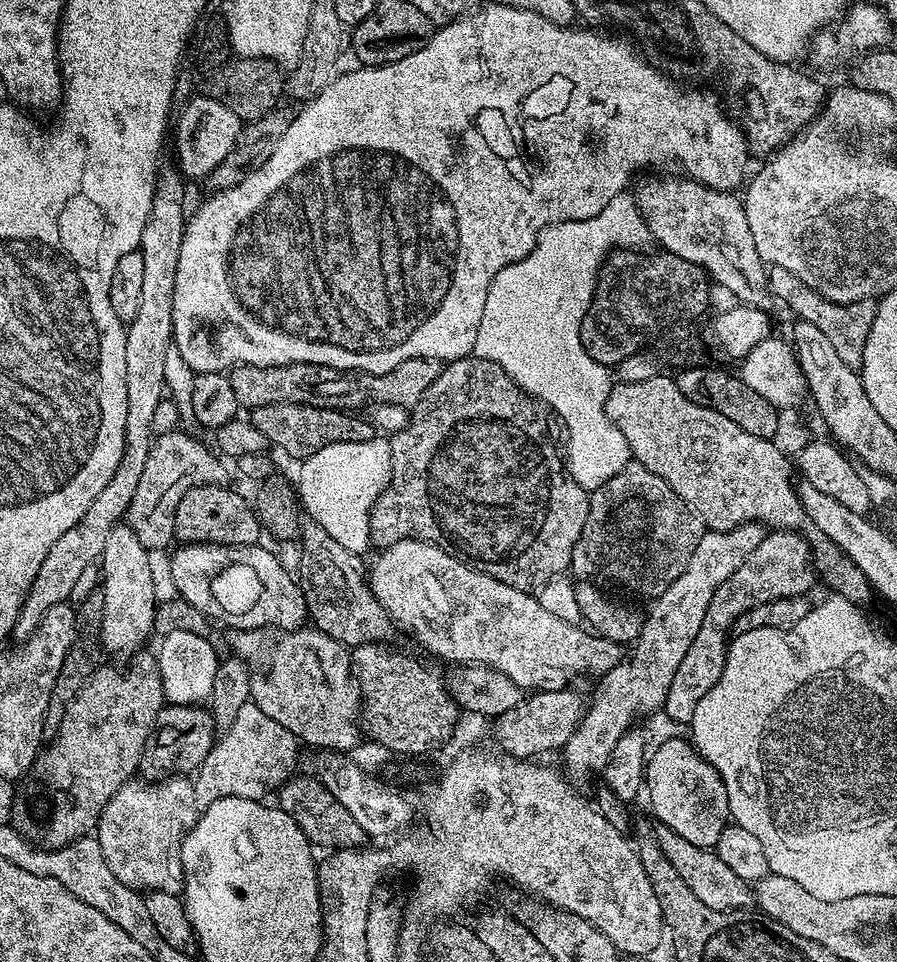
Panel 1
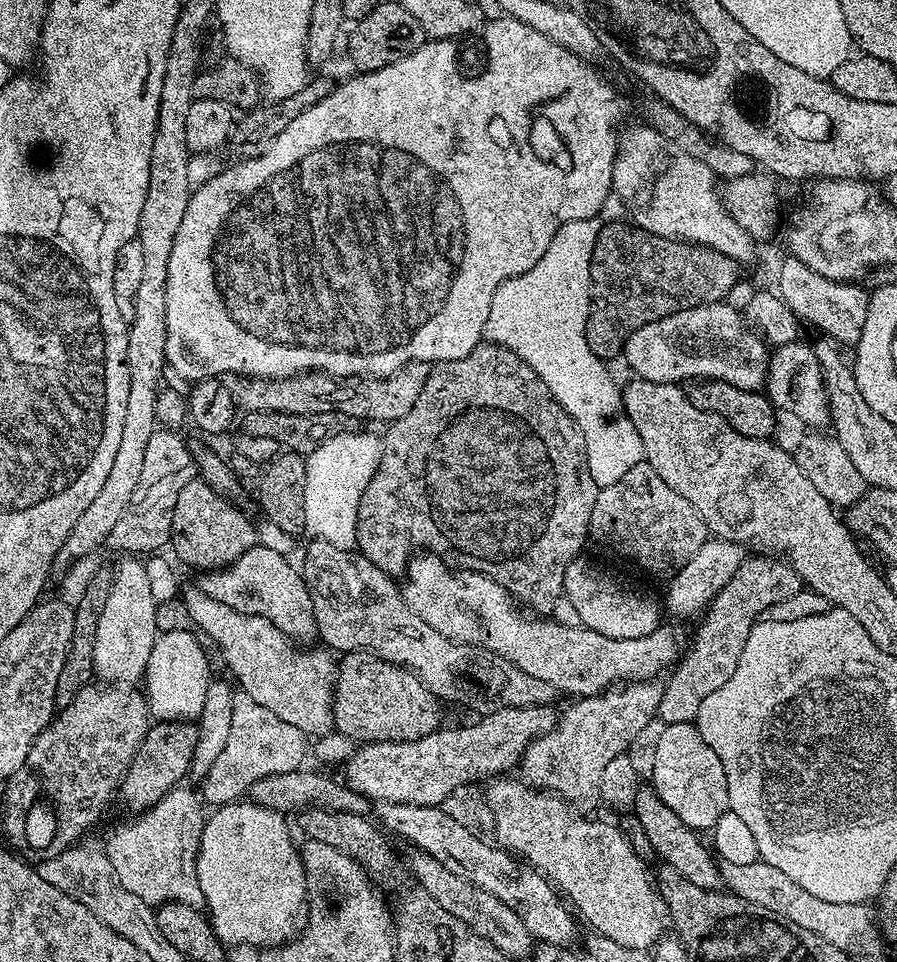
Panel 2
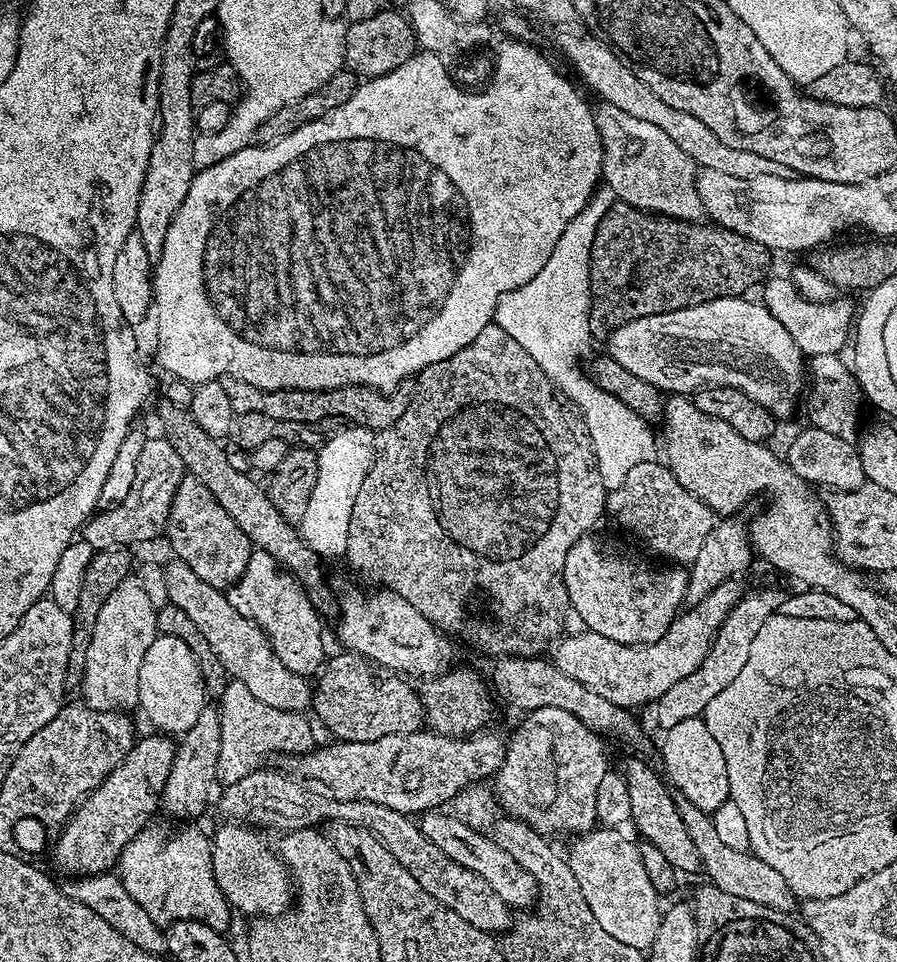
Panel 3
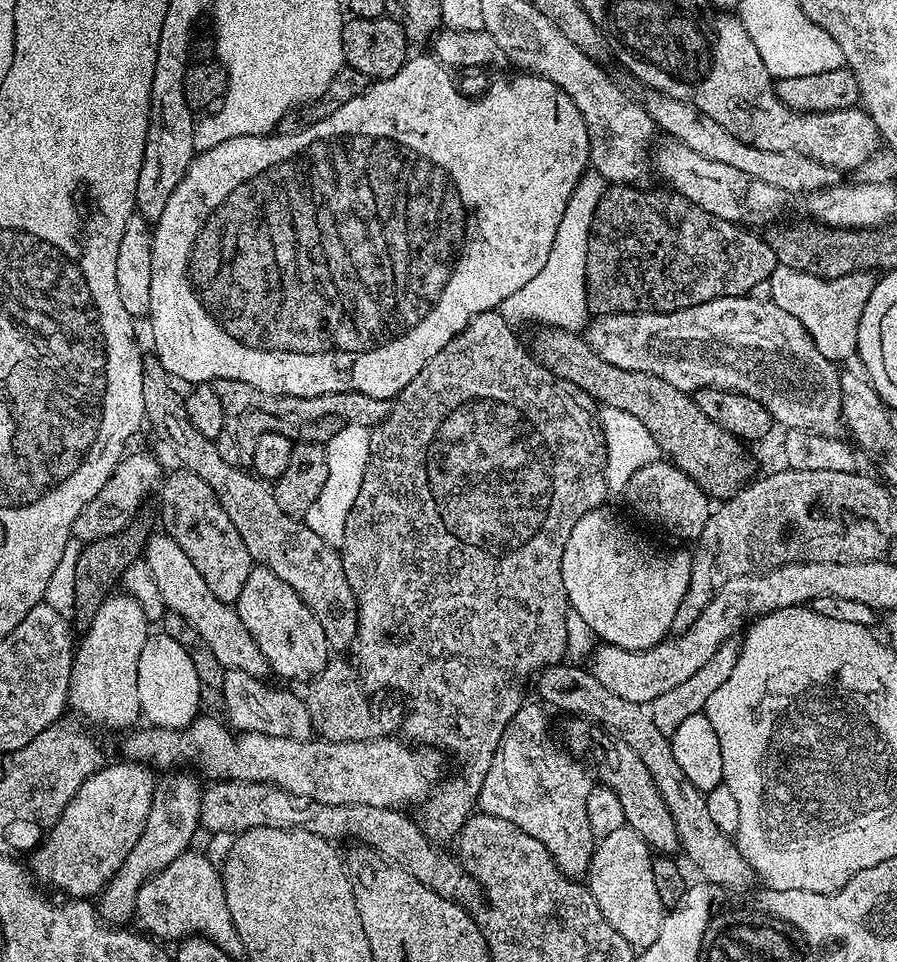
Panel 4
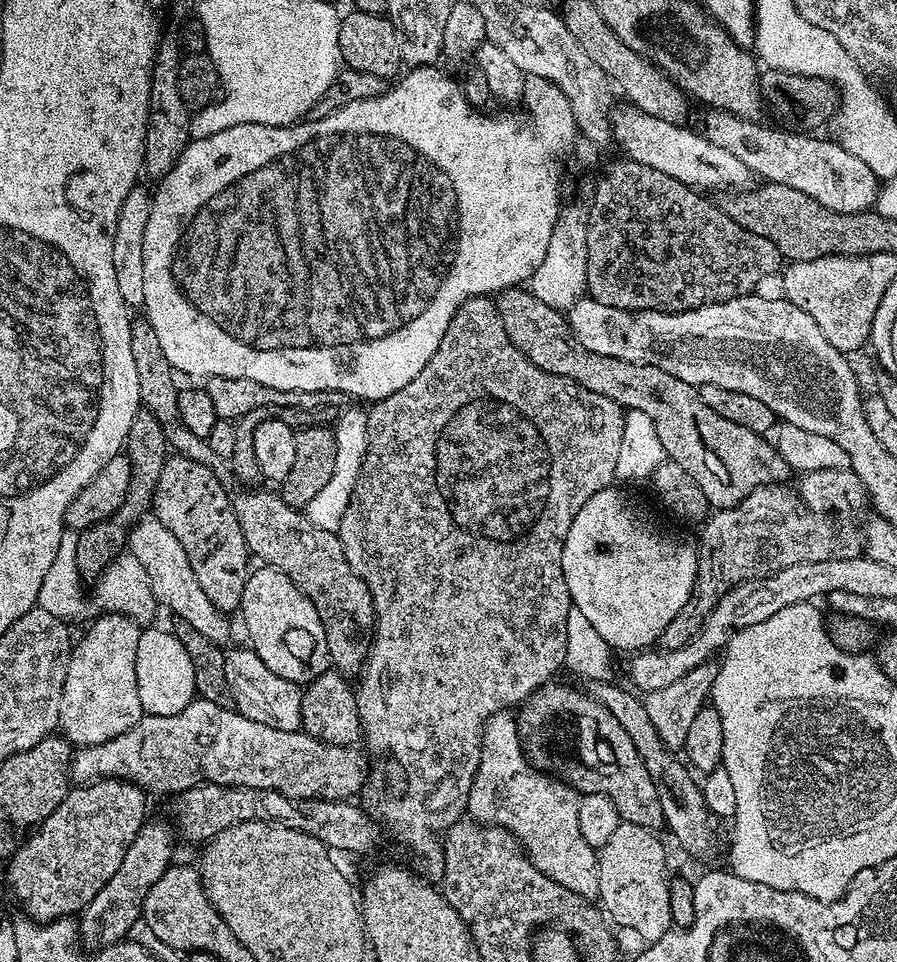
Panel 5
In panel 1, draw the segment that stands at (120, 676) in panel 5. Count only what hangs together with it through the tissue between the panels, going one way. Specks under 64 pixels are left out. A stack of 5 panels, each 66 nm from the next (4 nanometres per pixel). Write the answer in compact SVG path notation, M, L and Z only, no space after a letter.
M120 522L116 528L110 530L110 538L106 538L106 550L102 557L104 564L104 617L102 618L102 634L100 642L105 653L112 656L131 657L141 651L148 640L148 635L154 632L154 614L156 613L157 598L154 594L154 582L150 575L149 549L138 542L134 530L128 527L127 523Z

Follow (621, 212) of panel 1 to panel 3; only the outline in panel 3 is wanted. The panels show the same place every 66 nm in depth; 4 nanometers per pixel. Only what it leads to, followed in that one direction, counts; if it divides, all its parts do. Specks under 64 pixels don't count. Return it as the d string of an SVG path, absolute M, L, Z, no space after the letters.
M607 186L597 187L588 199L588 205L569 222L566 230L562 230L562 238L558 238L558 246L554 246L554 254L550 254L546 266L542 266L542 270L538 270L538 274L534 274L534 278L530 282L526 282L526 286L518 286L505 294L496 303L494 317L494 322L498 327L506 330L506 334L510 334L510 338L514 338L514 342L518 342L518 346L522 346L526 350L526 354L530 354L530 358L534 358L534 362L538 362L538 366L542 366L545 374L552 379L552 383L573 404L583 405L584 392L586 395L592 396L588 400L588 412L586 411L588 437L592 439L596 465L602 474L604 487L608 490L622 486L622 478L626 478L626 474L630 474L630 470L634 470L634 466L638 466L638 462L656 460L658 456L658 440L657 437L656 440L652 437L652 432L648 429L651 428L649 421L645 420L643 416L639 416L634 410L630 410L630 406L623 404L617 396L606 394L591 382L586 383L585 373L583 376L579 372L580 355L583 354L588 340L593 339L588 325L588 309L592 299L590 278L588 277L590 250L598 222L604 217L605 212L612 209L613 203L614 197L610 189Z

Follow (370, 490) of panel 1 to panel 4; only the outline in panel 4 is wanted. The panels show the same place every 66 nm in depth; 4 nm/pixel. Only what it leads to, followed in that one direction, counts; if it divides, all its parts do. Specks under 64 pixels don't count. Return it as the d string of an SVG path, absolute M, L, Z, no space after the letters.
M344 424L341 432L333 434L326 440L328 447L328 473L326 486L322 486L322 494L314 498L310 510L305 512L302 519L305 524L322 538L322 542L339 546L346 534L346 518L350 518L350 510L354 506L354 498L358 498L358 490L362 490L362 478L366 474L366 466L370 458L371 431L362 426Z

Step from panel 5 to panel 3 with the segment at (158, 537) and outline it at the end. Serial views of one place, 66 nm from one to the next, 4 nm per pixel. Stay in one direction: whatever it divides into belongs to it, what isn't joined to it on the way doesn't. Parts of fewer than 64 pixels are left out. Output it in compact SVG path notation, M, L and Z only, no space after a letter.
M175 558L169 560L169 564L163 565L168 603L180 607L193 620L194 626L198 626L202 638L210 642L210 650L214 650L222 666L226 666L229 677L242 682L254 698L268 706L287 712L304 712L312 703L313 685L278 662L278 654L274 654L264 631L250 618L238 614L221 589L210 586L210 582L202 582L186 562Z

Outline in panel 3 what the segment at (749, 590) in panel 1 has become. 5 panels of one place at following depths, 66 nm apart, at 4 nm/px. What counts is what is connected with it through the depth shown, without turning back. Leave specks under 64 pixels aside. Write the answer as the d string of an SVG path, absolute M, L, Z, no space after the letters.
M756 588L753 592L745 591L741 595L740 601L726 614L702 666L698 666L694 674L682 678L682 682L670 686L670 690L666 690L666 694L662 694L662 698L655 701L656 720L661 724L661 729L678 726L678 722L686 722L686 718L703 717L714 694L722 694L722 690L726 690L726 686L730 686L730 682L738 678L742 666L746 666L746 658L750 658L750 646L758 635L758 630L762 630L767 620L783 609L780 608L783 604L784 592L780 588Z

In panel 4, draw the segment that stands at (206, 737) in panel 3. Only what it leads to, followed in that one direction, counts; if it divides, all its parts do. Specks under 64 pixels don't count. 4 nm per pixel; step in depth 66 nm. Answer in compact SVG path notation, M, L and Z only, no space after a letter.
M164 774L157 779L154 802L150 802L150 818L146 818L146 826L134 850L126 854L126 862L122 862L118 874L114 874L114 878L98 897L99 916L109 926L127 925L127 920L131 921L136 915L138 890L142 890L144 881L193 847L192 839L196 836L196 828L198 832L201 827L202 784L192 776L172 775L176 774Z

